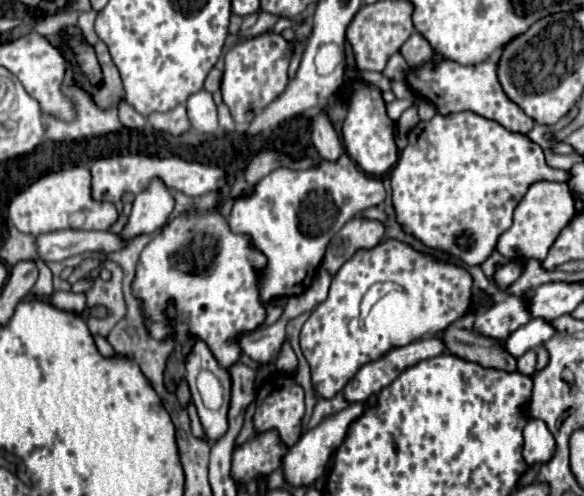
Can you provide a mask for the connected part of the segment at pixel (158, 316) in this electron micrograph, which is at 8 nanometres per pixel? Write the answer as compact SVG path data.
M202 212L176 218L150 240L140 256L132 288L144 304L154 338L172 332L164 310L168 300L174 298L178 312L176 332L184 344L184 354L190 350L190 338L198 336L210 346L216 360L228 368L240 358L240 348L232 338L242 330L254 330L264 320L256 288L256 270L264 268L264 264L266 258L250 248L246 236L232 234L220 212Z

